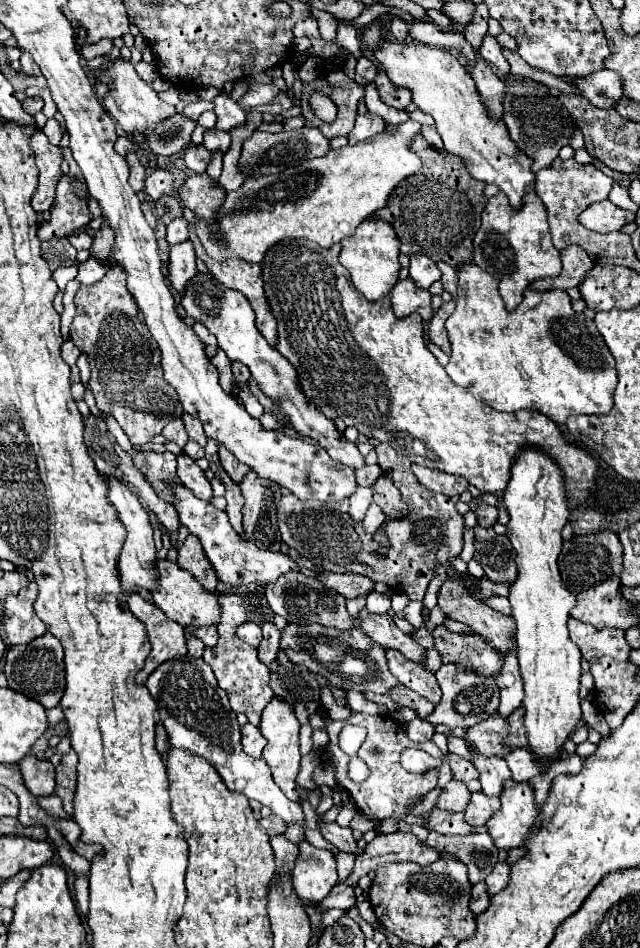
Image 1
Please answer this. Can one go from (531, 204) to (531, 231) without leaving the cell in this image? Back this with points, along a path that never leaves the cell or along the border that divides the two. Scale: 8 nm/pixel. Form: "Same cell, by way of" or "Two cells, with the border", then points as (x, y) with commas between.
Same cell, by way of (527, 218)

